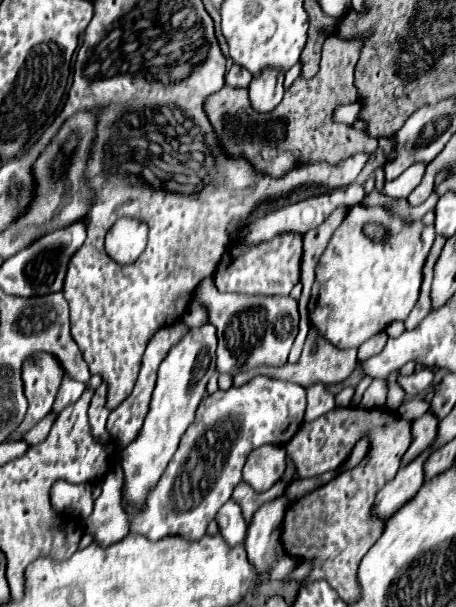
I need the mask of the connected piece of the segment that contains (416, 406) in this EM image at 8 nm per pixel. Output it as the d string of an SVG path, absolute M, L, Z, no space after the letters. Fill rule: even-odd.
M414 397L413 399L403 402L397 412L402 418L413 421L429 410L430 404L424 399Z

